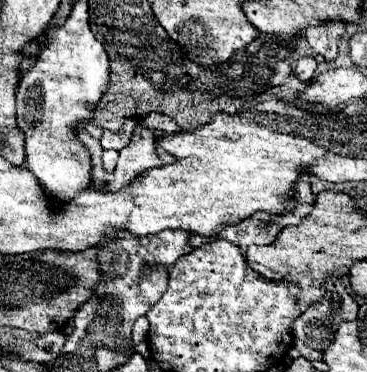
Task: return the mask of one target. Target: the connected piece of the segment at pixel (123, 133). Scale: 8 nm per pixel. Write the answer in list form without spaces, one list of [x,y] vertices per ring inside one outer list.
[[[128,118],[128,120],[124,120],[124,124],[122,124],[122,128],[118,132],[104,130],[102,138],[100,138],[102,148],[106,148],[106,150],[122,150],[124,146],[128,146],[128,140],[132,138],[134,128],[136,128],[136,120]]]

